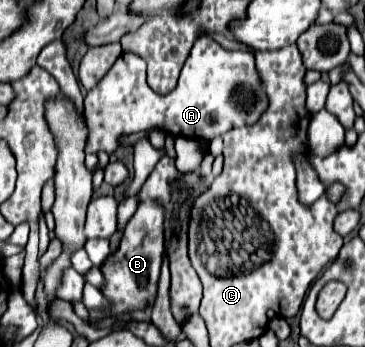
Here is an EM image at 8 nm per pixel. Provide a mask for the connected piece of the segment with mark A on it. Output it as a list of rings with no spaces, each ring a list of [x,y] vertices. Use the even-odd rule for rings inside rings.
[[[210,36],[194,42],[192,52],[182,68],[178,86],[158,96],[147,84],[146,64],[134,54],[122,54],[110,72],[84,98],[86,108],[86,154],[106,150],[112,154],[118,148],[118,136],[134,134],[150,128],[162,128],[172,136],[212,140],[234,126],[252,124],[266,110],[264,86],[254,68],[252,52],[224,50]]]

